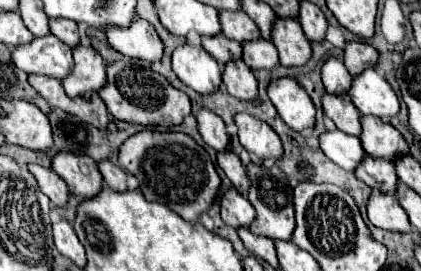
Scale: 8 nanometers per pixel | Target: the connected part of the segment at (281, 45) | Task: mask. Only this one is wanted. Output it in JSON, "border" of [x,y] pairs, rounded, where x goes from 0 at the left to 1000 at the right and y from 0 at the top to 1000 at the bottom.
{"border":[[[660,66],[646,103],[646,162],[660,177],[665,236],[679,251],[722,244],[741,207],[741,170],[717,125],[717,103],[703,74]]]}

